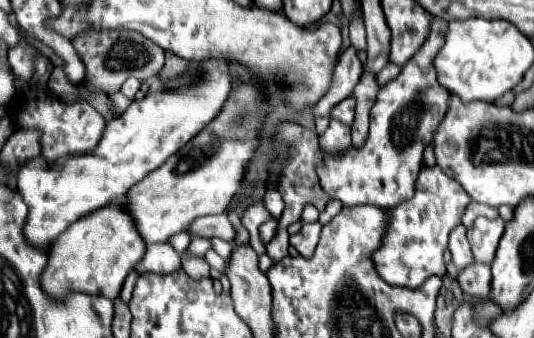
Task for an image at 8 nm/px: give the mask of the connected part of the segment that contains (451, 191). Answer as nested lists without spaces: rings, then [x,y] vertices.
[[[438,165],[424,167],[418,175],[418,189],[410,201],[396,205],[388,211],[388,225],[382,237],[382,245],[372,253],[372,261],[380,277],[390,285],[402,285],[416,289],[430,275],[446,275],[444,251],[448,243],[448,233],[454,229],[466,207],[470,205],[470,195],[458,185],[458,181],[446,177]]]

